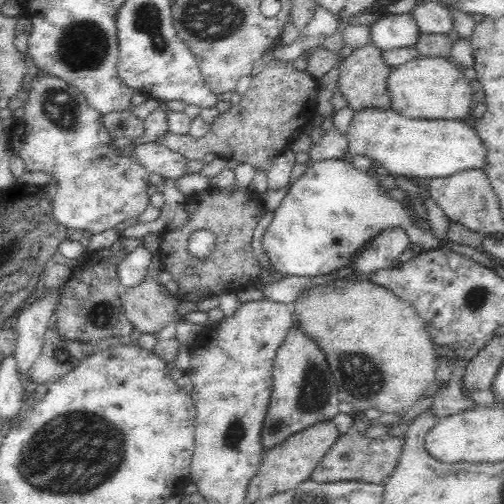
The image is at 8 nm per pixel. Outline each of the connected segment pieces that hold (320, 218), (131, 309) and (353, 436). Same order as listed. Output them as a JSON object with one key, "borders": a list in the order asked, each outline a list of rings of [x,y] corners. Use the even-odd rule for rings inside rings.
{"borders":[[[[321,160],[308,164],[305,175],[289,186],[264,233],[262,247],[271,266],[282,276],[318,276],[346,266],[370,238],[397,227],[404,229],[410,242],[422,246],[425,252],[443,248],[430,231],[413,224],[406,210],[388,197],[380,182],[354,168],[351,160]]],[[[155,254],[146,280],[120,292],[124,313],[140,333],[159,333],[166,325],[177,320],[179,297],[169,293],[165,285],[156,279],[163,270],[163,263]]],[[[361,422],[355,428],[350,428],[345,433],[341,433],[308,479],[316,483],[357,480],[383,484],[398,465],[404,436],[390,437],[382,435],[376,439],[368,440],[362,435],[364,426],[365,424]]]]}

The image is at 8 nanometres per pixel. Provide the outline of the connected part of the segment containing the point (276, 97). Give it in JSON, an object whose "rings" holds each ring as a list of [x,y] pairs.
{"rings":[[[272,59],[262,71],[253,76],[251,85],[246,93],[242,94],[237,105],[230,106],[226,112],[220,112],[210,123],[208,134],[202,138],[194,138],[190,133],[174,134],[170,131],[162,134],[156,144],[164,145],[168,149],[191,160],[201,160],[206,154],[215,154],[216,157],[226,160],[234,159],[238,164],[251,164],[256,171],[267,174],[273,158],[278,156],[284,149],[297,138],[300,132],[308,130],[315,116],[315,98],[320,89],[318,78],[312,76],[307,70],[298,70],[292,61]]]}

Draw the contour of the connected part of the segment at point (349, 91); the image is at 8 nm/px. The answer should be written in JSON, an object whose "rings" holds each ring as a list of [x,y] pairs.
{"rings":[[[369,42],[366,46],[355,49],[353,54],[345,57],[344,61],[339,64],[336,91],[346,98],[347,106],[354,113],[367,108],[390,109],[391,100],[386,80],[392,69],[390,65],[384,63],[382,51]]]}

